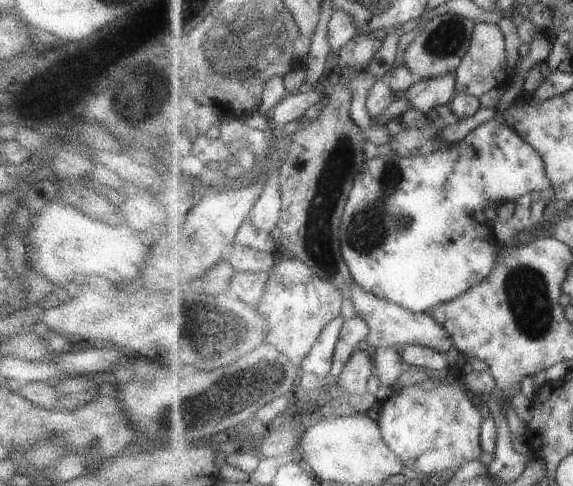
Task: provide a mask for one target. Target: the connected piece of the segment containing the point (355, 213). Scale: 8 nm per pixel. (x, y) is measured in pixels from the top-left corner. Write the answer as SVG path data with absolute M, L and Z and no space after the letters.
M497 117L478 127L468 138L461 143L454 144L446 150L441 150L424 156L399 156L393 152L388 156L378 155L370 159L365 164L365 169L360 173L354 188L352 189L343 221L341 222L341 247L346 262L351 268L354 281L366 291L374 293L377 297L382 297L393 303L402 305L412 312L428 313L433 306L438 306L444 301L451 301L463 295L470 287L480 283L480 279L485 279L490 271L497 266L499 261L498 245L501 245L494 231L492 221L486 217L484 209L490 201L502 203L504 201L515 202L523 196L538 192L541 199L548 204L555 201L557 191L554 188L553 181L550 180L545 160L542 155L530 144L520 137L516 131L508 128L508 125L500 125Z

